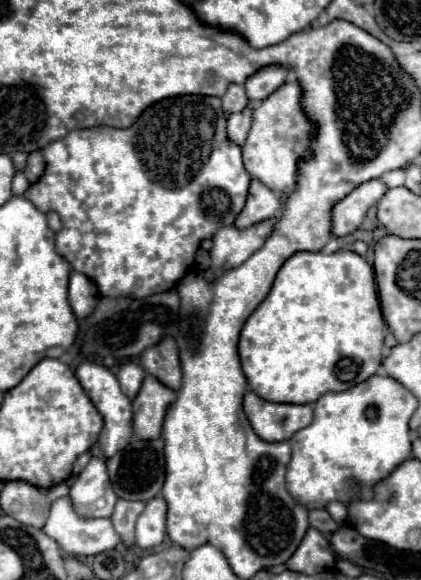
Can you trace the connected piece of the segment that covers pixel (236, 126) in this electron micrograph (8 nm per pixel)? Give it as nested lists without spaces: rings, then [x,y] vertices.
[[[243,109],[241,113],[233,113],[227,119],[227,135],[233,143],[237,143],[239,147],[245,143],[247,133],[251,129],[251,109]]]

